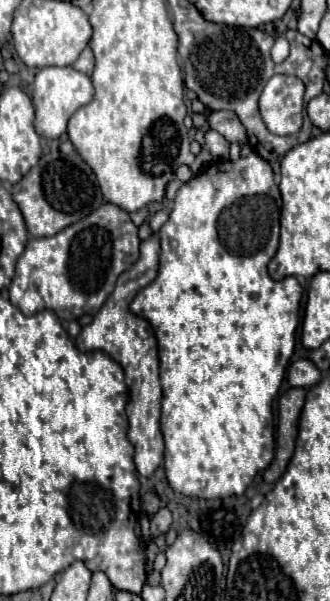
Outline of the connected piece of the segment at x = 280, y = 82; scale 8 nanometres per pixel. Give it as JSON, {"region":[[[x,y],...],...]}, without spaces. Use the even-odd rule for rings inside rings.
{"region":[[[273,76],[261,96],[259,112],[273,134],[295,134],[303,124],[305,84],[297,76]]]}

